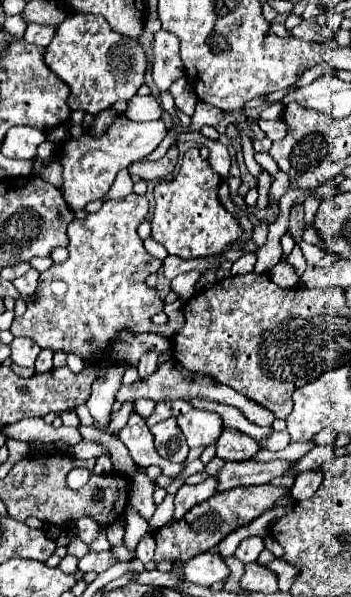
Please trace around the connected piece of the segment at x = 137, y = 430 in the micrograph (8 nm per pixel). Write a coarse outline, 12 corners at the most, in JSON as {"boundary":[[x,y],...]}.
{"boundary":[[136,412],[118,432],[140,466],[158,464],[164,476],[180,474],[182,464],[158,456],[150,428]]}

